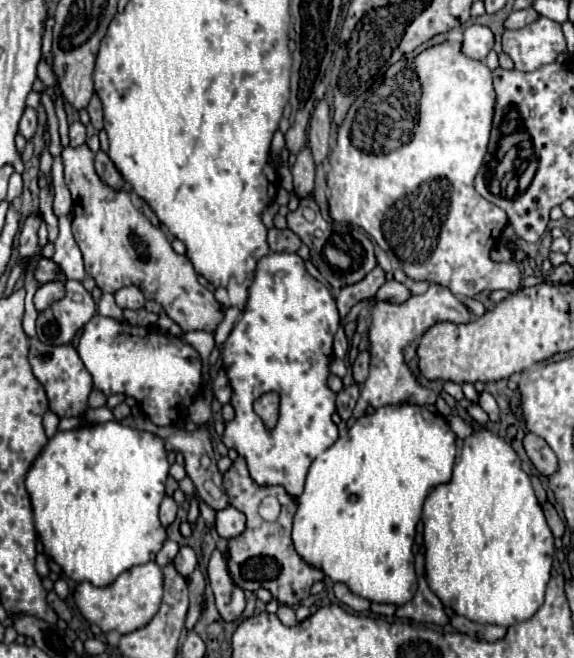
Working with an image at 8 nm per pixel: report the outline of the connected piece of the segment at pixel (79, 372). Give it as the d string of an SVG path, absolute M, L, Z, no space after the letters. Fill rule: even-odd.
M38 338L30 340L30 364L36 378L46 388L50 410L60 418L80 416L88 408L88 396L92 392L92 376L82 364L74 346L44 346Z

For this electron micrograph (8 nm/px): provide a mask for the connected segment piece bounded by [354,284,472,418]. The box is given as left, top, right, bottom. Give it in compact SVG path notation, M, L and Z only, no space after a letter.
M430 284L430 288L424 294L410 296L402 304L392 304L386 300L380 300L372 306L370 312L372 324L368 330L368 340L370 340L370 376L364 382L360 390L360 400L354 408L354 418L360 418L368 406L382 408L382 406L400 406L400 404L434 404L438 396L430 388L424 388L416 382L414 374L404 362L404 348L420 338L430 326L436 322L454 322L454 324L464 324L472 320L470 310L454 298L454 294L440 286L440 284Z

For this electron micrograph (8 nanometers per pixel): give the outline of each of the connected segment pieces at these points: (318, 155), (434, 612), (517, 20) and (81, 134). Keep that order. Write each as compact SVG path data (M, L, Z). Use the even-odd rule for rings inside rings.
M318 104L310 130L308 130L308 146L312 152L314 162L322 164L328 156L328 132L330 132L330 116L328 116L328 104Z
M420 578L418 580L418 590L414 594L414 598L406 604L402 604L396 610L398 618L408 618L408 620L416 620L416 622L430 622L430 624L448 624L448 616L444 612L444 606L440 602L440 598L436 598L436 594L432 594L432 590L428 588L426 580Z
M534 8L516 10L516 12L512 12L512 14L506 18L504 26L506 26L506 28L512 28L512 30L516 30L516 28L522 28L522 26L528 26L528 24L532 24L532 22L534 22L534 20L538 20L538 18L540 18L540 14L538 14Z
M80 122L70 124L70 146L76 148L76 146L80 146L84 142L86 142L86 128L84 128L84 124L80 124Z

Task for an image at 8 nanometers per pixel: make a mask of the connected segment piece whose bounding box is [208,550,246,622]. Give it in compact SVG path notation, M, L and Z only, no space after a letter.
M214 550L210 556L208 578L220 616L228 622L236 620L244 612L246 598L244 598L244 590L232 582L232 576L228 572L228 562L220 550Z

